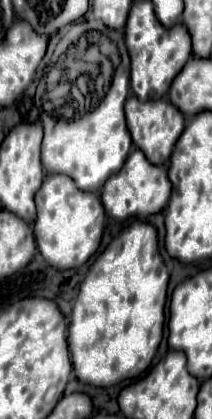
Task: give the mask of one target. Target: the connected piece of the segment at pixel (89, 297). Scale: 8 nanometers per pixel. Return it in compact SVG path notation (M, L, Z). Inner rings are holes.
M135 220L117 238L113 238L109 248L105 248L97 256L79 286L69 324L69 352L75 374L81 382L93 386L113 386L117 382L137 378L149 368L163 338L163 308L167 300L167 282L169 274L157 248L157 230L147 222Z

